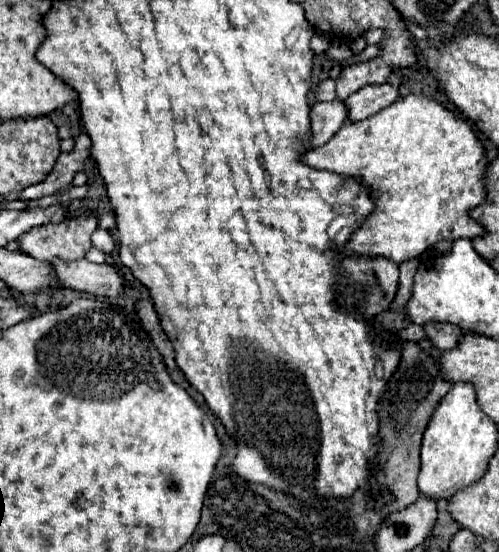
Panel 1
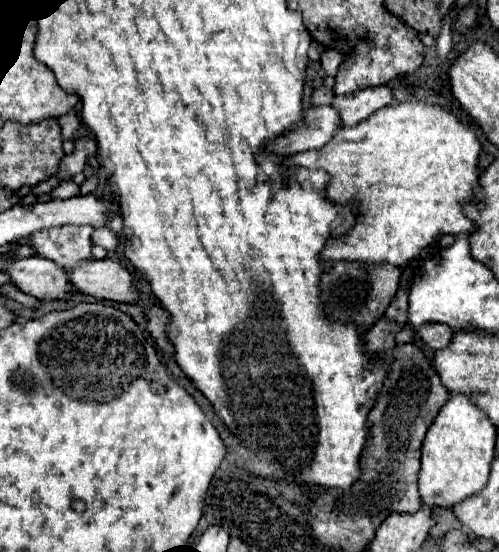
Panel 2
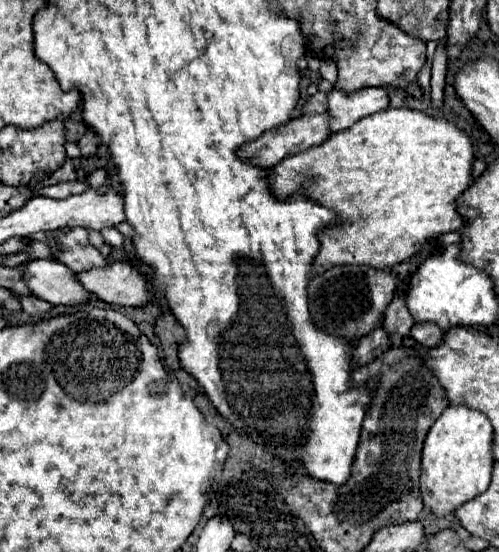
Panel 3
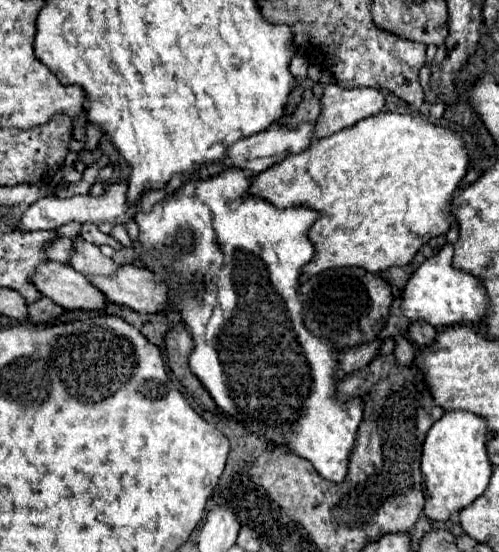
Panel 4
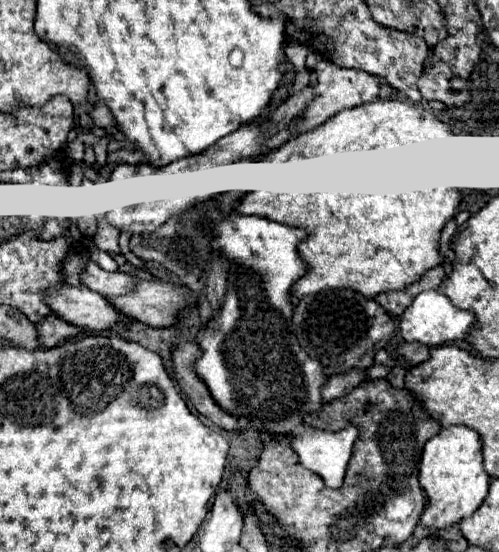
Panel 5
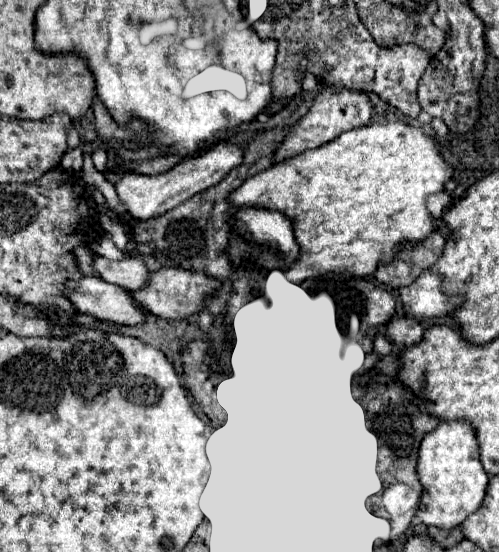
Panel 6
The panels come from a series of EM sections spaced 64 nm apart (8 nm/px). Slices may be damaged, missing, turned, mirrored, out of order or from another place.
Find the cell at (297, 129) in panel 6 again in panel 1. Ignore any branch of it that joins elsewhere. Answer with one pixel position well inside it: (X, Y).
(372, 99)

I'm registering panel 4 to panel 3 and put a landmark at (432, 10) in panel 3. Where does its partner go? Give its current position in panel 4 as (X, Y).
(432, 10)

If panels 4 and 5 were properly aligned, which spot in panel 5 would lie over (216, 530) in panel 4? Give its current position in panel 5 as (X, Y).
(216, 533)

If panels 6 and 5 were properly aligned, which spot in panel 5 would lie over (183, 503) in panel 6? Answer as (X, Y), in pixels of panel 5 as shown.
(183, 506)

